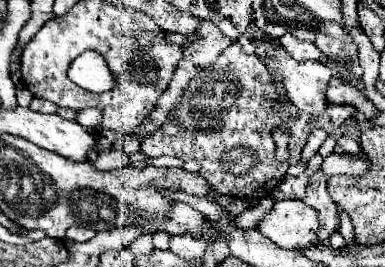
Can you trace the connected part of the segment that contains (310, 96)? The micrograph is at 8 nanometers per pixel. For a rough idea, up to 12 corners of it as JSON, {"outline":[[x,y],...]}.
{"outline":[[277,38],[259,40],[255,54],[281,78],[303,112],[327,108],[331,68],[297,62]]}

